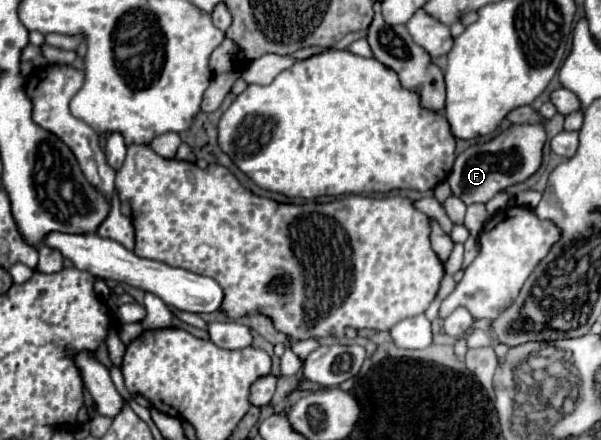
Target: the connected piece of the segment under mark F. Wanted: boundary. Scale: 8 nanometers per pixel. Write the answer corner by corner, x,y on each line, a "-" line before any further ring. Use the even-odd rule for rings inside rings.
514,124
496,138
474,144
466,148
454,162
454,168
448,176
452,194
458,196
466,206
470,204
486,204
498,192
528,180
542,164
542,150
544,150
546,134
542,124

